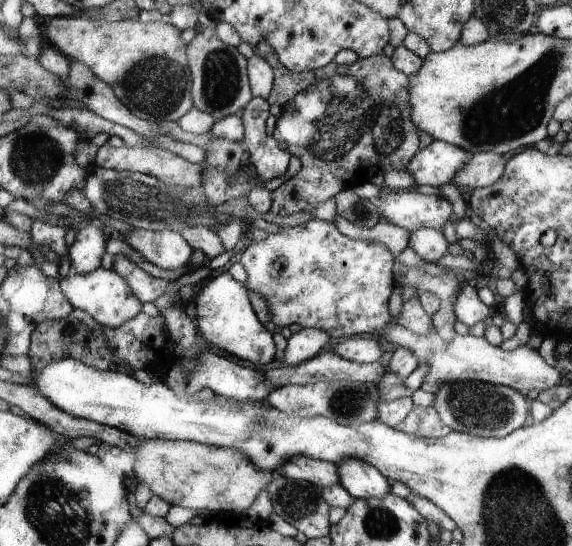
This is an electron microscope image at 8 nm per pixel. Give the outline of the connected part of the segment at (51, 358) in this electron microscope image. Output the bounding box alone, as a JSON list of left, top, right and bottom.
[30,309,115,370]

